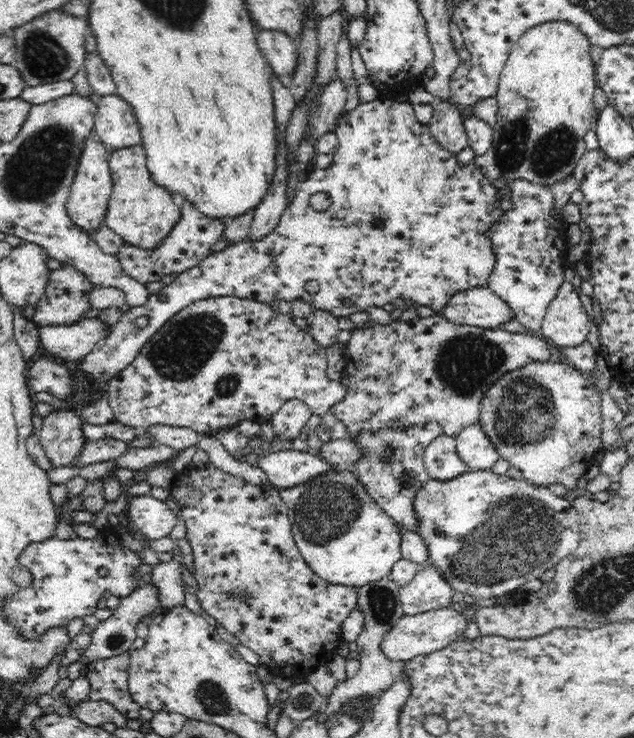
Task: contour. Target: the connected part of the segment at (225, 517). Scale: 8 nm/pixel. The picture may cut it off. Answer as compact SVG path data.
M208 463L203 468L195 467L190 464L180 474L180 478L175 485L174 499L180 506L180 514L185 522L186 535L185 539L191 546L189 550L193 556L192 574L196 579L198 589L195 590L196 598L200 601L202 608L216 620L219 626L225 628L230 634L234 634L239 638L239 642L244 646L253 650L260 656L261 662L266 666L272 666L276 670L280 670L282 674L288 676L291 680L309 674L311 669L322 666L329 662L331 658L337 654L336 650L344 643L341 634L341 628L344 619L357 606L357 587L347 587L344 585L331 585L328 581L320 578L306 564L303 556L299 553L299 548L293 537L292 525L289 519L288 507L280 497L280 490L276 490L271 486L271 490L266 490L266 486L256 486L251 482L247 482L242 477L237 477L230 473L226 473L218 469L213 464Z

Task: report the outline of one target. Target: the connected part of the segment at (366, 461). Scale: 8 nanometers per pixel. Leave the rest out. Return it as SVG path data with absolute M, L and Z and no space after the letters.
M437 422L414 424L408 428L380 428L380 430L360 430L356 436L346 438L360 445L360 458L352 464L350 471L364 485L366 493L374 503L394 522L415 532L416 513L412 507L414 496L429 479L423 458L426 446L443 433Z

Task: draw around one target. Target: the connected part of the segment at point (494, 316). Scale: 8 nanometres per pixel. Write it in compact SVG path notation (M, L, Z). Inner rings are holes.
M487 287L456 292L439 314L454 324L484 329L496 329L514 320L514 311Z

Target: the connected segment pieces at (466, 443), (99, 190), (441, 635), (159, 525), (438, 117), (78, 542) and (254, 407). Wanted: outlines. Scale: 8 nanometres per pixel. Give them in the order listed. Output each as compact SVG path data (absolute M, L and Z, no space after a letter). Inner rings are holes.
M471 424L455 436L456 453L466 463L466 467L475 471L490 470L500 459L498 451L482 431L482 427Z
M93 134L84 140L75 178L66 203L66 211L68 211L68 217L72 218L72 223L78 225L88 235L94 235L100 224L105 222L108 200L113 191L113 178L108 162L109 154L108 147L97 140Z
M451 606L439 608L428 612L404 615L392 627L390 632L381 642L384 654L393 661L409 661L417 656L427 655L431 652L446 648L446 645L457 641L464 634L469 620L462 612L456 611Z
M149 495L130 500L130 503L126 504L124 517L148 542L170 536L177 522L177 516L165 501L156 500Z
M446 101L433 104L433 115L428 125L432 139L442 145L446 151L458 154L468 147L466 131L463 125L463 110Z
M112 526L106 527L95 540L82 537L60 540L54 536L41 543L32 543L19 556L19 562L32 573L32 582L16 590L6 601L5 614L28 638L38 638L52 626L67 626L72 618L95 614L96 604L106 590L124 598L140 585L132 574L142 561L118 541Z
M217 296L210 297L196 302L190 303L186 308L178 311L146 344L136 359L128 364L126 368L122 368L116 376L107 381L104 390L108 392L109 405L115 414L115 420L122 424L143 430L152 425L168 425L192 428L196 432L204 434L218 430L224 427L236 427L240 420L261 421L268 419L280 407L292 398L303 400L314 414L323 415L330 410L331 406L338 404L347 395L347 388L340 380L328 379L326 375L327 353L319 346L314 337L309 333L307 327L302 330L294 324L293 317L290 312L287 314L276 313L272 311L268 303L258 302L255 300L241 299L236 296Z

